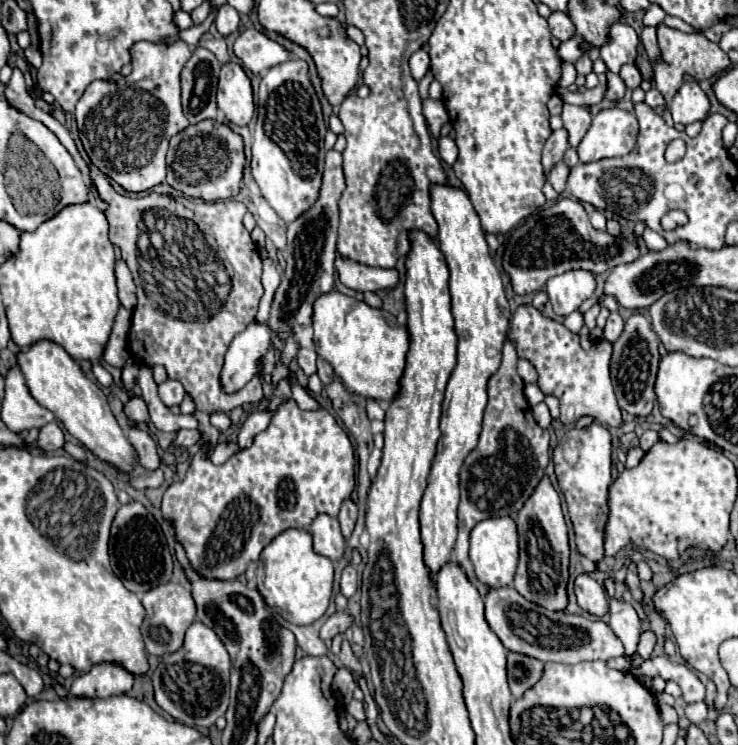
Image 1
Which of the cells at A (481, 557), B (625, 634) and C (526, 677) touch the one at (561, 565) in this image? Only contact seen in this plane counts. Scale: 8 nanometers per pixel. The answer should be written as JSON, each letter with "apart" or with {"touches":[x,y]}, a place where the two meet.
{"A":{"touches":[518,549]},"B":"apart","C":"apart"}

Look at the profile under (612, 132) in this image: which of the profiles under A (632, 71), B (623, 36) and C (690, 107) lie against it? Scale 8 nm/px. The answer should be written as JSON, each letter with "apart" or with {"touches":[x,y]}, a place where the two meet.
{"A":"apart","B":"apart","C":"apart"}

